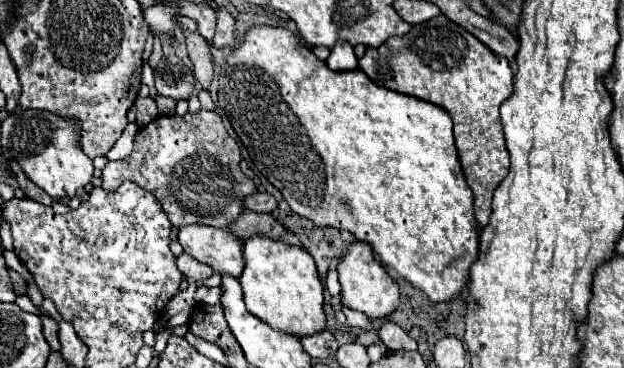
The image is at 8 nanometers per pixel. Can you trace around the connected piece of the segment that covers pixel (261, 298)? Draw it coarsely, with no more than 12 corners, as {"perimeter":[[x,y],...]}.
{"perimeter":[[267,237],[243,245],[247,309],[275,331],[325,329],[313,257]]}

